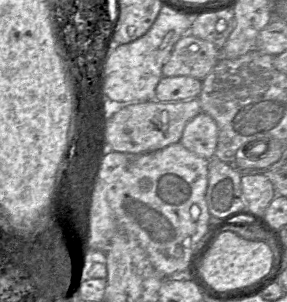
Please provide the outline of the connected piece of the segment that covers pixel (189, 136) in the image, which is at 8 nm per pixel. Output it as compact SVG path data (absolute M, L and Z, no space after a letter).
M204 112L192 118L184 127L180 143L192 153L214 158L218 140L218 127L214 119Z

